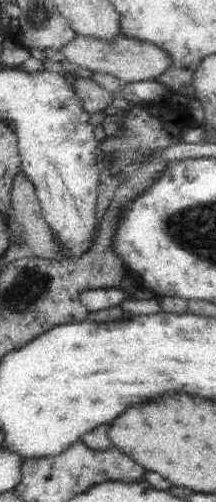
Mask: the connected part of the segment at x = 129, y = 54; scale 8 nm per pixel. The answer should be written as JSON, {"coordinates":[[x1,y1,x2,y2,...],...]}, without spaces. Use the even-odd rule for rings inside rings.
{"coordinates":[[75,35,59,49,64,55,68,67,80,67,94,73,112,75,122,83,134,83,154,79,159,73,170,67,170,58,160,47,144,40,118,37,112,43,95,37]]}

